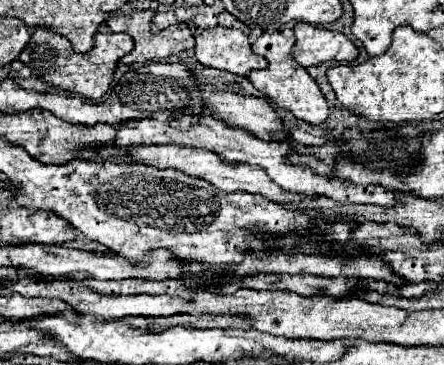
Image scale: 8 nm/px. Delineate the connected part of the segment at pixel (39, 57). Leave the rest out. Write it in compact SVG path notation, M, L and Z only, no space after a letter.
M37 26L33 30L31 40L23 48L23 52L19 54L19 60L31 68L35 78L41 78L53 86L61 86L63 90L81 94L85 98L99 100L109 90L117 60L121 56L129 54L131 50L133 50L133 38L129 38L129 34L101 34L101 32L97 32L95 46L85 54L75 54L71 48L71 42L65 36L61 36L49 28Z

